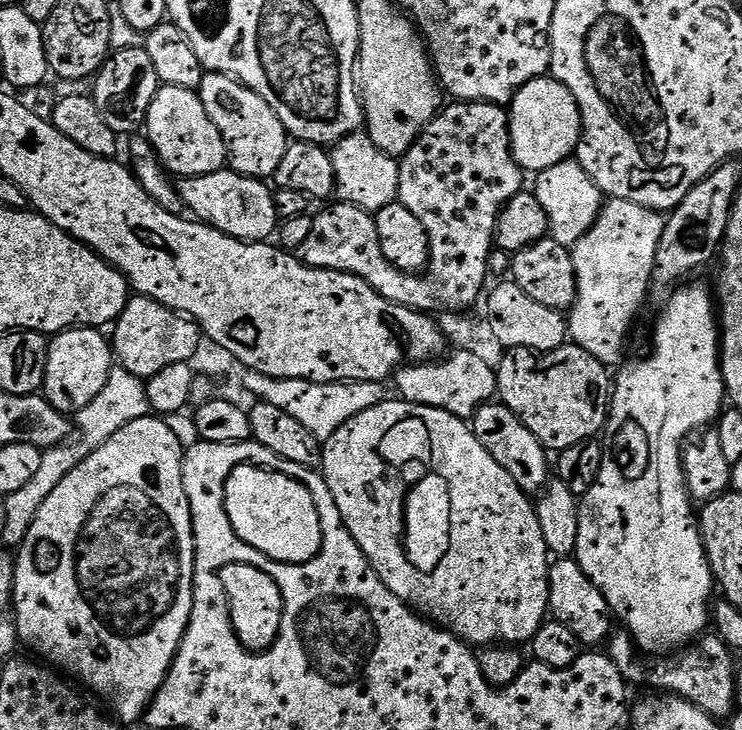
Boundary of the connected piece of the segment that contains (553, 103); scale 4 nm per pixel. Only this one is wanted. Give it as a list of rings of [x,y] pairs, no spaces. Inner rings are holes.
[[[551,75],[539,76],[537,80],[531,80],[518,89],[512,97],[508,129],[512,135],[512,153],[520,169],[528,174],[539,174],[569,159],[580,145],[580,107],[574,94],[570,94],[562,82]]]

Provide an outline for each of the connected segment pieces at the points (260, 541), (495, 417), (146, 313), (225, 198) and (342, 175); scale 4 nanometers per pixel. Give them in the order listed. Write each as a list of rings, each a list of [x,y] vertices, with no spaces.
[[[243,464],[230,474],[226,485],[227,517],[230,518],[235,533],[248,545],[254,546],[260,553],[280,563],[302,564],[316,557],[324,541],[318,510],[315,509],[314,498],[299,480],[288,478],[278,472],[264,475],[257,467]]]
[[[499,402],[483,404],[472,416],[470,427],[478,442],[486,446],[490,458],[494,458],[494,462],[498,462],[498,466],[502,466],[502,470],[506,470],[510,478],[514,478],[514,482],[522,491],[529,494],[544,491],[550,479],[549,453],[505,404]]]
[[[137,295],[129,299],[110,332],[112,351],[119,367],[130,370],[130,374],[145,382],[165,366],[174,366],[174,362],[189,363],[200,348],[200,340],[202,333],[195,320],[162,306],[157,300]]]
[[[221,170],[205,176],[180,178],[175,181],[185,209],[199,223],[208,224],[222,234],[249,242],[264,242],[277,231],[276,197],[265,181],[255,180],[231,170]]]
[[[352,133],[331,149],[336,180],[335,195],[339,201],[354,205],[372,214],[382,206],[395,203],[400,191],[399,161],[380,150],[365,133]]]

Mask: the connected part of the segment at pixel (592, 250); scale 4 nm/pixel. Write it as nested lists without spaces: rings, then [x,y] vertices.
[[[609,199],[601,208],[598,218],[594,222],[594,226],[590,226],[590,230],[586,230],[586,234],[581,238],[576,247],[571,249],[572,261],[574,262],[574,274],[576,275],[576,301],[573,302],[570,311],[567,313],[568,334],[571,343],[578,345],[582,350],[586,350],[586,354],[590,354],[594,358],[598,358],[598,362],[602,362],[605,366],[619,365],[620,358],[624,354],[624,339],[628,336],[628,331],[632,328],[632,319],[636,316],[636,311],[640,308],[640,303],[644,300],[648,288],[652,284],[652,271],[654,270],[654,258],[658,254],[658,242],[662,242],[662,230],[664,229],[665,217],[661,213],[650,210],[646,206],[638,206],[638,202],[626,202],[625,200]]]

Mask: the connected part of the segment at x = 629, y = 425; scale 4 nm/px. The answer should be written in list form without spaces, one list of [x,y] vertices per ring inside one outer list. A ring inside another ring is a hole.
[[[688,282],[677,287],[669,295],[673,296],[665,302],[664,309],[661,310],[660,317],[656,320],[656,329],[652,332],[652,356],[638,361],[637,364],[626,365],[627,363],[625,363],[619,369],[619,371],[621,370],[620,377],[617,380],[615,377],[614,387],[610,392],[608,415],[602,429],[604,449],[602,466],[598,470],[598,478],[594,482],[594,486],[590,486],[588,493],[579,501],[578,546],[574,553],[574,559],[582,566],[586,578],[590,578],[590,582],[594,582],[594,586],[598,586],[598,590],[602,590],[613,617],[619,623],[621,620],[625,624],[621,625],[631,633],[637,649],[644,654],[647,652],[656,652],[652,654],[675,653],[677,650],[683,649],[693,638],[699,637],[707,629],[704,627],[707,624],[709,627],[710,624],[708,599],[712,596],[712,588],[714,592],[714,577],[712,567],[708,564],[708,555],[704,549],[704,539],[700,536],[698,516],[694,508],[692,512],[694,501],[688,494],[688,488],[684,485],[684,468],[680,464],[680,453],[689,437],[707,429],[719,417],[722,405],[726,400],[726,389],[724,375],[720,369],[720,341],[722,338],[718,329],[718,312],[714,307],[714,296],[709,289],[708,293],[702,285],[692,283],[696,282]]]

